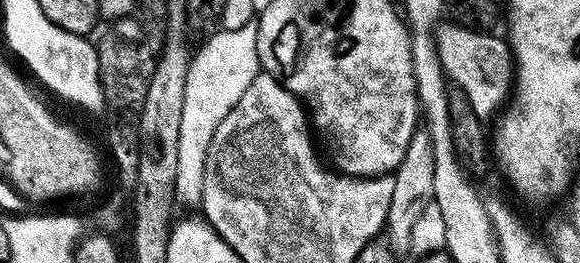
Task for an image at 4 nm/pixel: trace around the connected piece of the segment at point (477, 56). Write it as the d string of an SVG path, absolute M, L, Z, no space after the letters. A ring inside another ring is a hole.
M456 21L438 22L435 28L437 56L445 70L448 82L467 93L471 109L481 120L488 120L488 115L496 116L506 106L515 83L515 64L513 52L506 40L497 35L489 35L488 30L462 27Z

